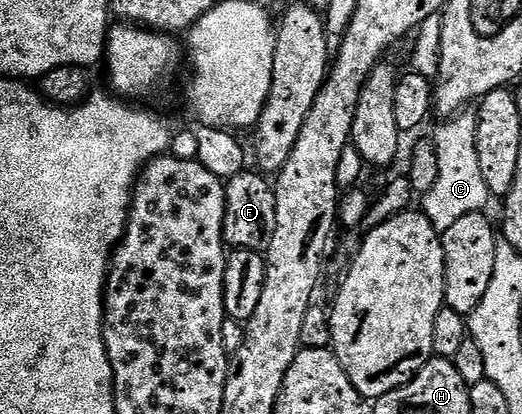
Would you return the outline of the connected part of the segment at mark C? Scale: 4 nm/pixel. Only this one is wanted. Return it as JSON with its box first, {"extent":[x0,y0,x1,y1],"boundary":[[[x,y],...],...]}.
{"extent":[421,111,491,233],"boundary":[[[461,111],[455,117],[439,122],[433,134],[435,149],[438,151],[438,178],[434,187],[421,196],[421,212],[430,219],[436,233],[450,229],[463,215],[483,212],[491,194],[481,174],[477,153],[477,119],[473,112]]]}

